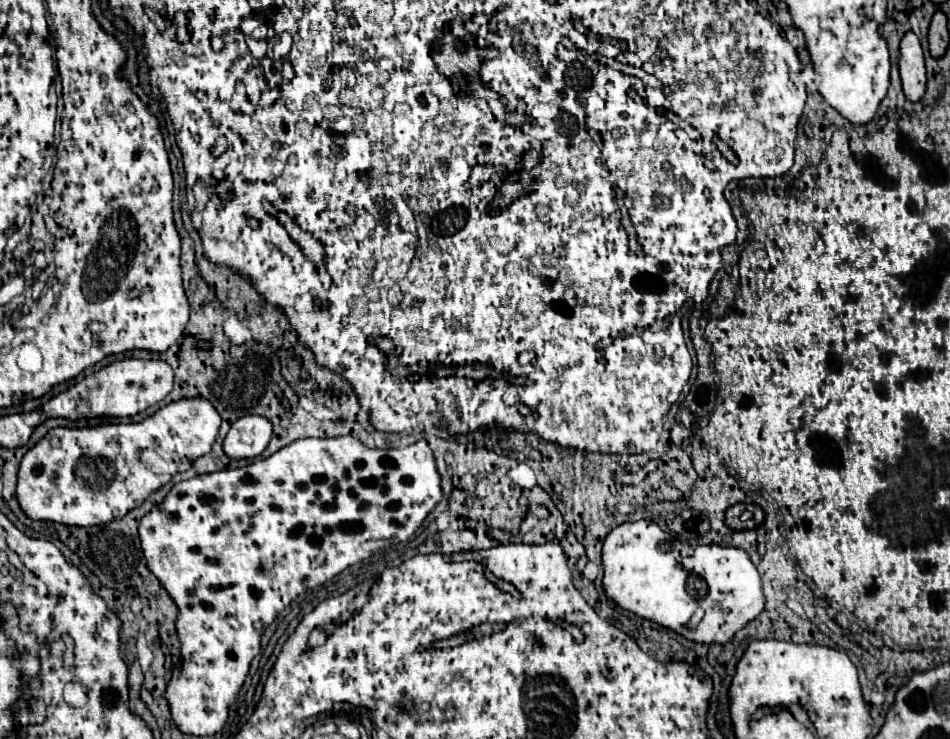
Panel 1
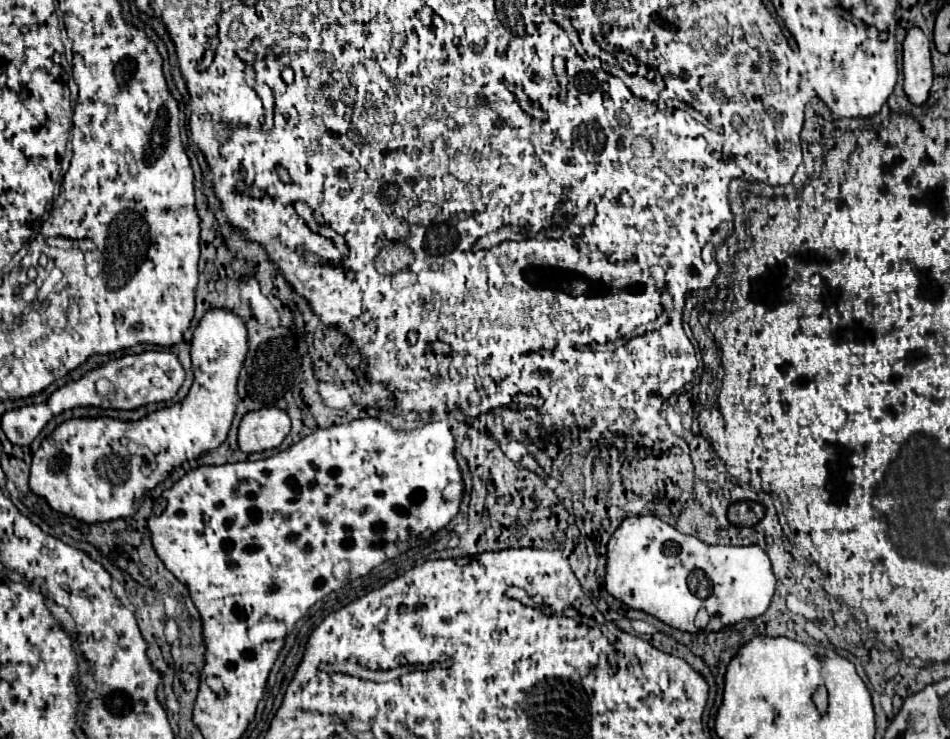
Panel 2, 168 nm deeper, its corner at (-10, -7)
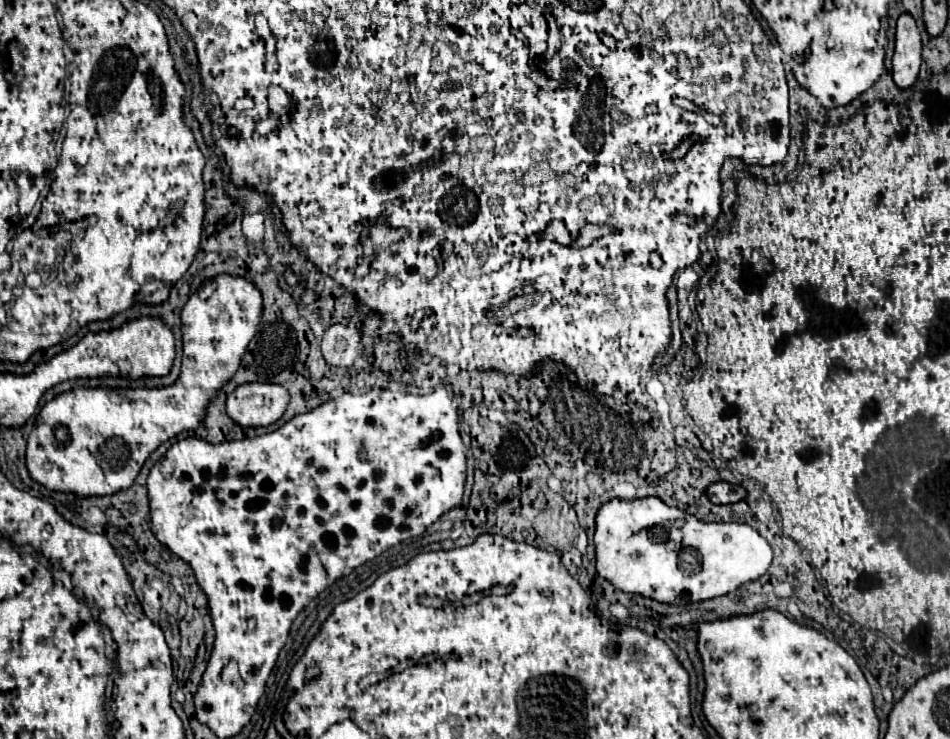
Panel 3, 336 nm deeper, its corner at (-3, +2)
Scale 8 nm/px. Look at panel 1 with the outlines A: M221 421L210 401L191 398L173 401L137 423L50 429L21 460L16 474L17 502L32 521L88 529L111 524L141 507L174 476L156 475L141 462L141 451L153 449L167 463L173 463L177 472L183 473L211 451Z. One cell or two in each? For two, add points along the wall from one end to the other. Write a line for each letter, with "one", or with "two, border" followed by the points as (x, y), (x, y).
A: one

